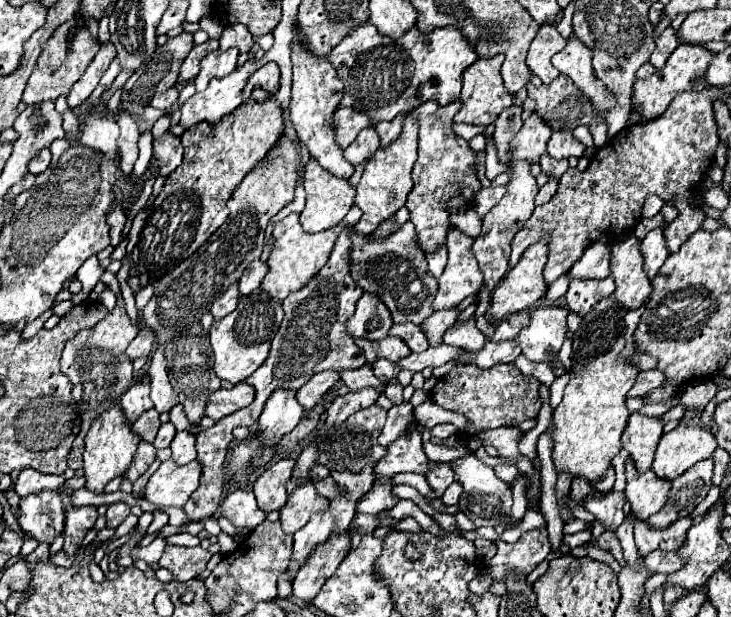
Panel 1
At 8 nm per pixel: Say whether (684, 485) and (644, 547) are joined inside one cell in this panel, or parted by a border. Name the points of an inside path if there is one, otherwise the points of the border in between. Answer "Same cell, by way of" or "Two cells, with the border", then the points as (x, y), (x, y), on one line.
Two cells, with the border (646, 521), (646, 523), (652, 524), (657, 528), (666, 528), (667, 526), (670, 526), (675, 520), (684, 517), (689, 517)

